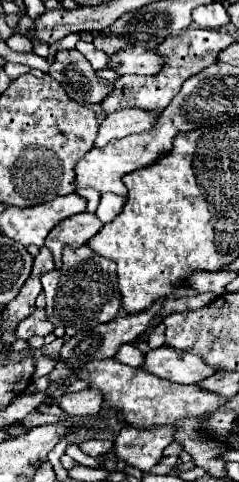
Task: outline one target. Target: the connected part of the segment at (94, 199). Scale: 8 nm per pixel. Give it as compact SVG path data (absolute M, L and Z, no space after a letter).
M77 188L75 192L87 200L87 212L95 212L95 210L97 210L97 204L99 204L99 196L101 196L97 190L87 190L87 188L79 190L79 188Z

